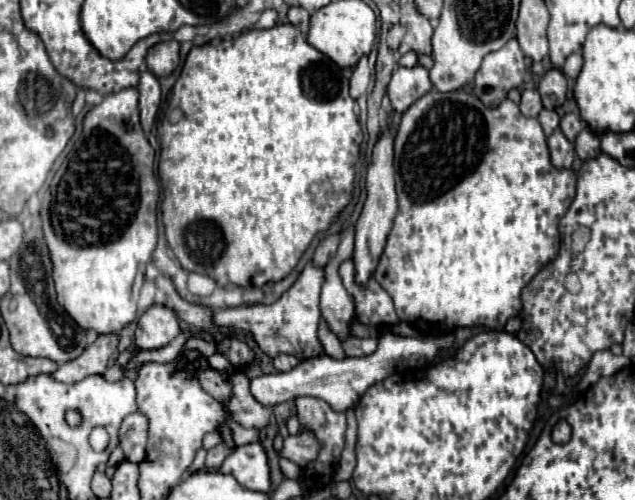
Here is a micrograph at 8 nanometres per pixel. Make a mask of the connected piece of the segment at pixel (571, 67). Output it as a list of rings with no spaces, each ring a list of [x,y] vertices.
[[[572,53],[568,59],[566,59],[566,63],[562,65],[562,71],[564,71],[564,75],[566,77],[570,77],[570,79],[576,79],[578,77],[578,73],[580,73],[582,68],[582,55],[580,53]]]

